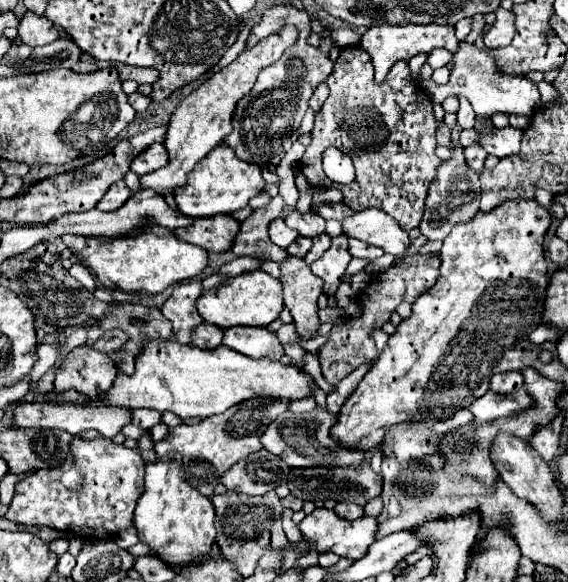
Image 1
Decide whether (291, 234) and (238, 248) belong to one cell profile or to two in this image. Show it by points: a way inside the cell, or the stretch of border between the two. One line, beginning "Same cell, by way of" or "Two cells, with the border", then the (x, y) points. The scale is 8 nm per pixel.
Two cells, with the border (280, 217), (271, 221), (268, 232), (271, 241), (275, 245), (287, 250)

